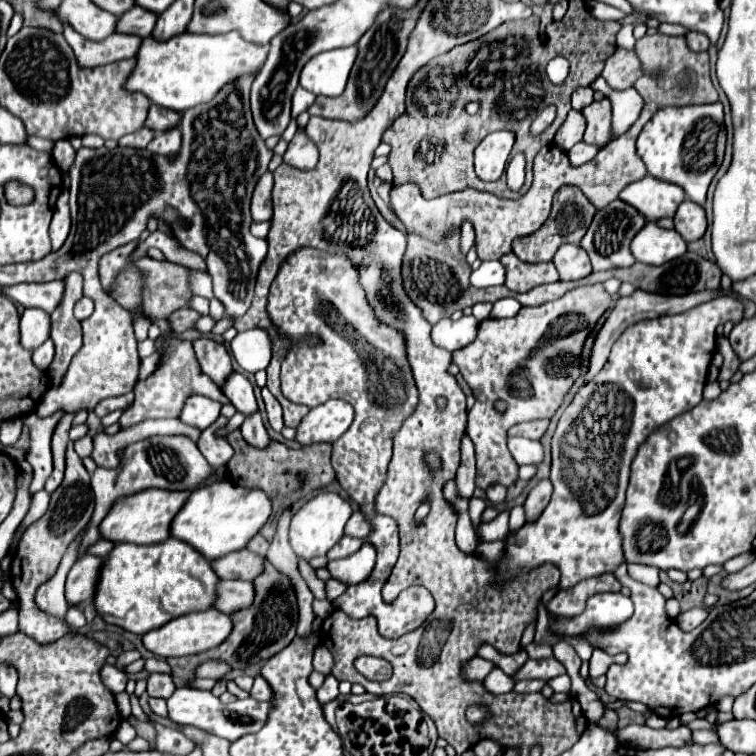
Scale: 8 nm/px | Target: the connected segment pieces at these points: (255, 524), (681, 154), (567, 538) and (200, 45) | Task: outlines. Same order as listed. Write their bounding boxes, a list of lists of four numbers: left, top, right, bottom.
[[171,481,271,561],[637,101,725,205],[499,297,745,589],[123,31,267,111]]

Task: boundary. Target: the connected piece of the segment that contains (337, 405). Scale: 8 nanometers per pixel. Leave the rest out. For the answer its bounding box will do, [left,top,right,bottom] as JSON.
[295,399,353,445]

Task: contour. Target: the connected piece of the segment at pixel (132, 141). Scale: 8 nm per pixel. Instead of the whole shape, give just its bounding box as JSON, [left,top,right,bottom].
[117,127,155,149]

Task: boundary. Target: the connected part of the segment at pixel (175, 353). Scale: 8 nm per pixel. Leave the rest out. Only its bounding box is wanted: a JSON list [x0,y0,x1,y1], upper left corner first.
[119,341,229,427]

